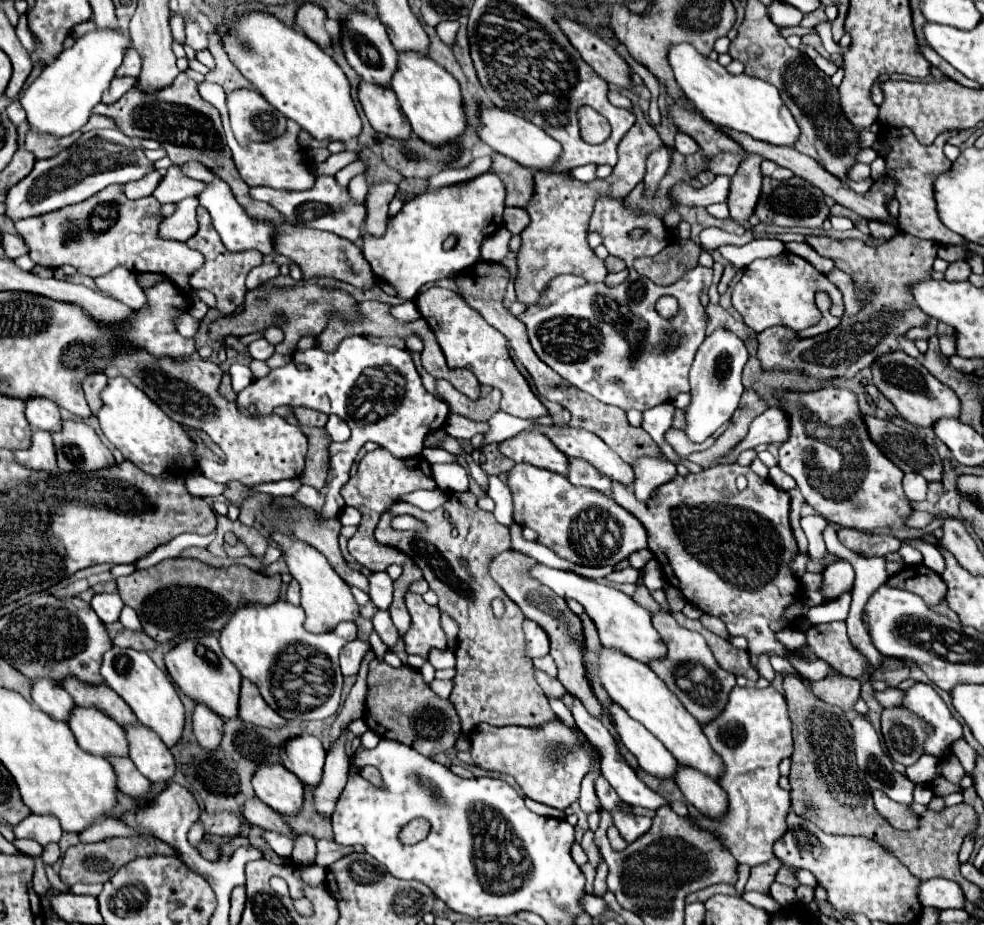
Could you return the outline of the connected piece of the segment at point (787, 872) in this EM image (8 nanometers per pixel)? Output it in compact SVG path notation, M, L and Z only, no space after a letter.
M783 864L776 875L775 881L796 889L799 885L795 876L796 870L794 867L786 867L786 865Z

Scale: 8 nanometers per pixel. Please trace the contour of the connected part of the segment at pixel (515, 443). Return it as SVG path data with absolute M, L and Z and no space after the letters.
M526 428L518 436L498 444L498 450L514 462L526 462L566 476L566 454L558 452L558 448L550 444L550 440L546 440L546 436L542 436L538 430Z

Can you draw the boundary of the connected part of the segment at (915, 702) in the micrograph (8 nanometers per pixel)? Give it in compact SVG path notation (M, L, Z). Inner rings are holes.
M914 684L904 692L902 708L910 710L922 722L926 722L932 732L924 742L924 754L944 760L950 756L950 746L954 740L962 738L962 726L952 716L944 700L928 684Z

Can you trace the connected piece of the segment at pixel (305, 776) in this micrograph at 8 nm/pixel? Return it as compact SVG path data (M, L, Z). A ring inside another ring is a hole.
M302 734L280 744L282 764L310 788L318 786L318 780L322 778L324 758L326 750L322 748L322 742L310 734Z

